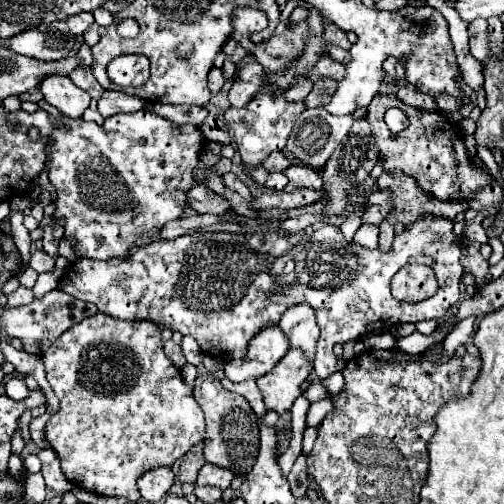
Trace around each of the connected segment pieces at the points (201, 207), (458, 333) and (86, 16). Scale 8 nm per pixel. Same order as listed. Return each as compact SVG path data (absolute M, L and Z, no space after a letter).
M195 184L187 192L187 202L199 214L205 214L205 212L209 212L209 214L225 214L225 212L233 210L233 206L231 206L231 202L227 198L211 192L203 184Z
M469 316L467 320L461 320L457 324L457 328L445 338L443 342L443 348L445 348L445 358L453 356L455 354L455 348L465 344L471 336L473 336L473 324L475 324L475 316Z
M89 12L75 14L75 16L67 18L67 26L69 26L71 34L75 34L75 36L83 36L91 24L93 24L93 14L89 14Z

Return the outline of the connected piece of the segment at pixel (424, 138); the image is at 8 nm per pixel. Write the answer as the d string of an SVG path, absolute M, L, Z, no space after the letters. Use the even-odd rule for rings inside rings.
M377 94L371 100L365 118L373 128L379 154L385 158L385 170L387 172L401 170L403 174L413 176L425 192L431 192L431 196L439 200L469 200L471 196L481 192L483 186L491 184L493 178L483 176L471 162L463 144L463 130L459 128L459 124L449 122L443 114L423 112L405 106L395 94ZM389 108L399 108L409 118L409 126L403 132L399 132L395 138L391 138L391 132L383 120L385 110Z

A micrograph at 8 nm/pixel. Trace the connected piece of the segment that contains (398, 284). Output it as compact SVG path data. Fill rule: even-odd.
M403 266L391 278L391 292L401 302L421 302L437 292L437 278L429 266Z

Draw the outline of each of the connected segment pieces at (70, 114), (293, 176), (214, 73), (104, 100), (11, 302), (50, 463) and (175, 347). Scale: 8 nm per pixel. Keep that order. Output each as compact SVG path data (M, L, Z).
M49 76L41 82L39 90L43 92L45 100L55 106L63 116L67 118L81 118L87 110L91 96L77 88L69 78L65 76Z
M299 164L289 166L287 170L283 170L283 174L287 174L287 178L289 178L285 192L293 192L297 188L321 188L323 186L321 178L311 168L305 168Z
M211 68L211 74L207 76L209 78L209 90L213 92L213 94L217 94L219 90L221 90L221 86L225 84L225 80L223 80L223 72L221 72L221 68Z
M105 92L99 98L99 112L103 118L121 114L121 112L137 112L145 104L143 98L137 96L127 96L123 92Z
M19 286L13 294L7 296L7 306L15 308L15 306L21 306L21 304L31 304L31 300L33 300L33 292L29 288Z
M47 448L47 450L41 450L41 452L39 452L39 458L41 458L41 462L43 462L41 474L43 474L43 478L45 478L45 486L47 486L49 490L55 490L55 492L61 492L61 494L69 492L69 490L73 488L73 484L69 484L69 480L63 476L63 472L61 472L61 468L59 468L59 458L57 458L57 454L55 454L51 448Z
M171 339L164 342L164 351L173 364L181 369L186 364L187 361L182 353L181 347L179 344L174 343Z

